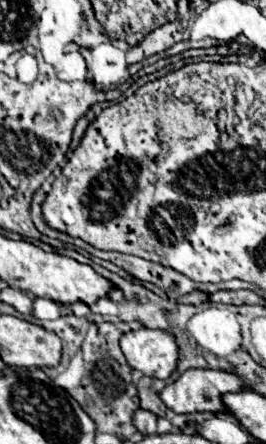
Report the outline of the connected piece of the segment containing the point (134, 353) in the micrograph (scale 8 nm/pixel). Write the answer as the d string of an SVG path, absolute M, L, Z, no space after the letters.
M131 330L121 336L121 350L131 368L145 376L167 380L177 368L179 346L167 330Z

